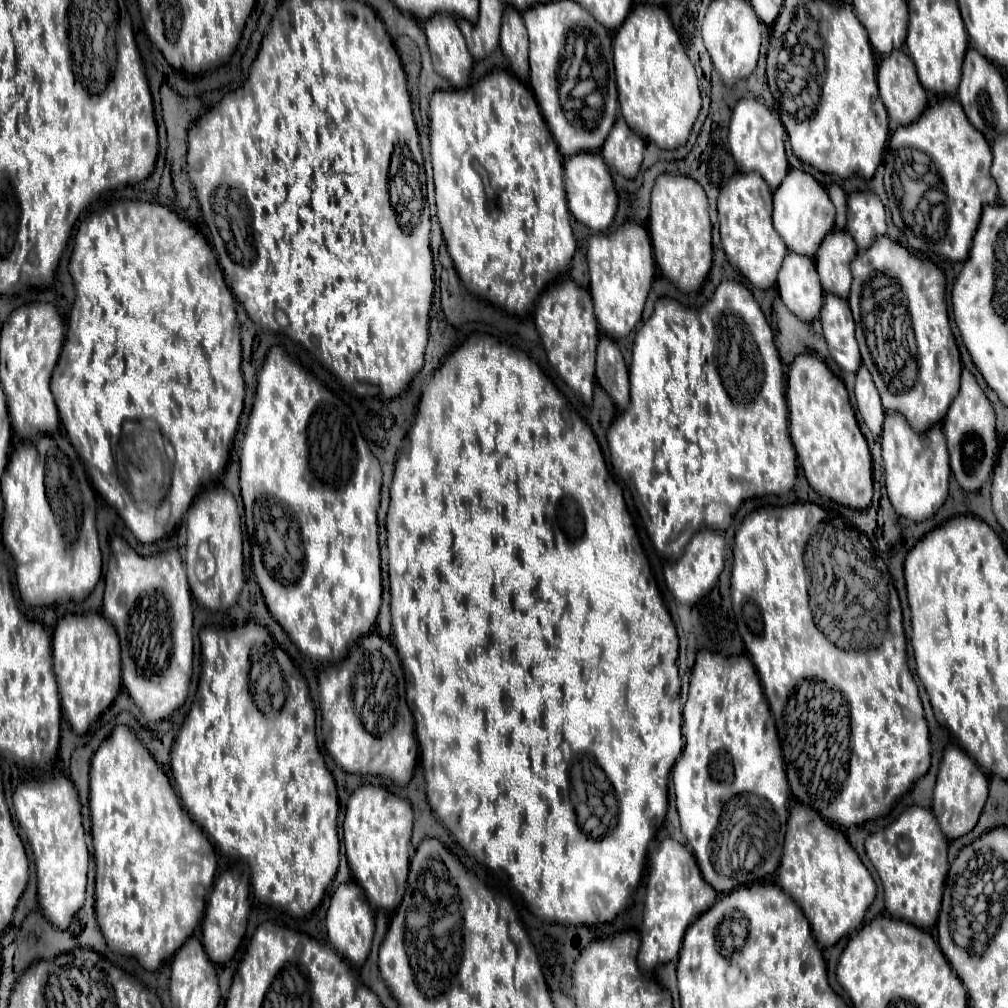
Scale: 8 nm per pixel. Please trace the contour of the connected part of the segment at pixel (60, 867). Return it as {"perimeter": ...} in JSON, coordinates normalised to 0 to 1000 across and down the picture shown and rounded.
{"perimeter":[[[56,767],[50,773],[32,773],[14,785],[14,805],[20,822],[26,826],[26,832],[32,840],[34,846],[34,856],[36,856],[37,866],[37,892],[41,906],[50,914],[52,920],[63,924],[73,906],[83,898],[83,888],[85,888],[85,866],[87,866],[87,840],[83,834],[83,820],[81,820],[81,809],[79,809],[79,795],[77,795],[77,785],[73,777],[63,769]]]}

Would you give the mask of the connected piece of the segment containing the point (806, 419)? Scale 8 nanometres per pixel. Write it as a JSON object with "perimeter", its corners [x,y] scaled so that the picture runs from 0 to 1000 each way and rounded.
{"perimeter":[[[796,350],[784,362],[780,396],[784,406],[784,434],[804,483],[831,501],[837,501],[843,505],[859,505],[865,497],[865,451],[851,424],[837,380],[825,372],[825,368],[817,362],[817,358],[812,352]]]}

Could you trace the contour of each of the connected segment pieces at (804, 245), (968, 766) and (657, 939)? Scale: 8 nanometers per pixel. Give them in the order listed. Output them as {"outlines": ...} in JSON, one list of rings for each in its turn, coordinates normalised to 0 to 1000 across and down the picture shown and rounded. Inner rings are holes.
{"outlines":[[[[786,168],[776,180],[776,184],[768,189],[766,223],[776,235],[782,249],[808,257],[813,241],[827,227],[827,203],[817,186],[813,186],[806,174]]],[[[946,739],[940,741],[933,757],[927,791],[925,791],[925,807],[929,807],[929,813],[937,830],[950,832],[962,826],[970,816],[978,791],[980,791],[980,771],[952,741],[946,741]]],[[[659,832],[645,848],[645,870],[639,896],[639,914],[635,920],[633,957],[637,965],[647,965],[653,957],[665,955],[677,938],[683,918],[694,906],[702,904],[712,886],[696,872],[688,848],[669,832]]]]}

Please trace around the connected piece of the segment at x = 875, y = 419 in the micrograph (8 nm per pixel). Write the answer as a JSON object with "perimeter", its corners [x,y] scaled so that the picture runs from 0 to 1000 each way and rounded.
{"perimeter":[[[855,362],[849,370],[849,384],[847,384],[847,394],[849,394],[849,404],[851,410],[855,412],[859,424],[867,430],[875,430],[875,420],[877,420],[877,406],[873,402],[873,392],[871,386],[867,384],[867,378],[861,370],[861,366]]]}

